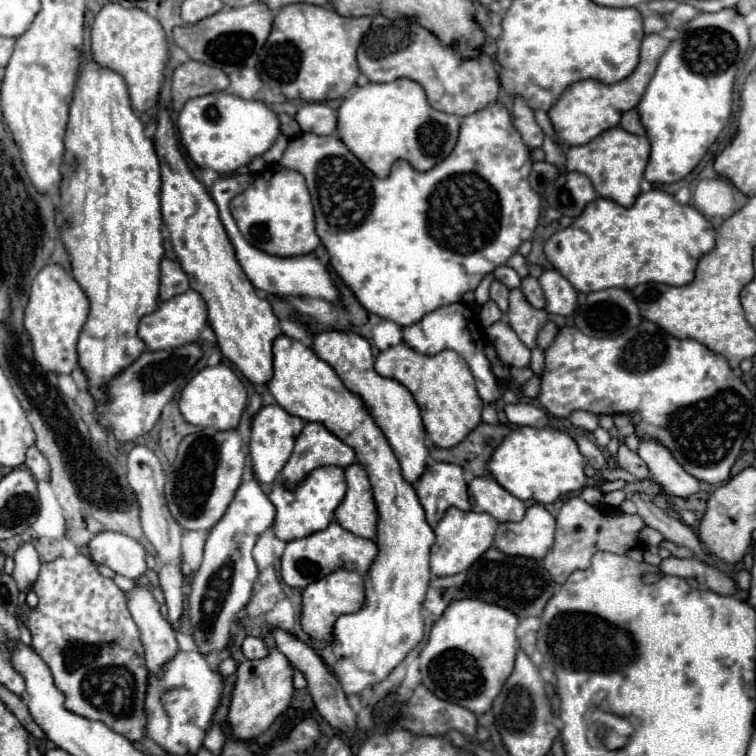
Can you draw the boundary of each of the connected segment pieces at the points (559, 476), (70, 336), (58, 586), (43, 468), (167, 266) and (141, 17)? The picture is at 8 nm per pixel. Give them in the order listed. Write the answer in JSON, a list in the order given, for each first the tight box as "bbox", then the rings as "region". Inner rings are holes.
[{"bbox":[489,427,587,505],"region":[[[519,427],[511,431],[489,459],[489,471],[495,481],[521,501],[537,501],[541,505],[557,501],[557,497],[581,491],[587,485],[585,457],[577,449],[573,435],[559,429]]]},{"bbox":[25,265,89,373],"region":[[[47,265],[33,279],[25,309],[25,329],[33,341],[35,361],[49,373],[65,373],[77,367],[77,337],[89,315],[89,301],[79,283],[61,267]]]},{"bbox":[25,553,149,741],"region":[[[81,553],[71,559],[59,557],[51,563],[43,563],[39,579],[33,585],[33,591],[37,593],[39,603],[29,613],[25,627],[31,631],[33,649],[49,665],[57,689],[65,693],[65,709],[85,719],[101,721],[109,729],[127,737],[129,741],[141,741],[145,737],[145,725],[147,725],[145,695],[147,695],[149,671],[145,669],[145,649],[139,639],[139,629],[135,621],[131,619],[129,607],[127,607],[127,593],[121,591],[113,579],[103,577],[95,561]],[[113,667],[117,667],[117,673],[105,673]],[[93,677],[103,677],[101,707],[91,707],[91,703],[83,695],[83,681],[91,681]]]},{"bbox":[25,445,49,481],"region":[[[33,445],[27,449],[27,459],[25,465],[31,469],[31,473],[35,475],[37,481],[47,481],[49,479],[49,463],[43,457],[43,453]]]},{"bbox":[159,259,189,301],"region":[[[163,259],[161,261],[161,291],[159,297],[161,301],[169,301],[175,295],[181,295],[189,289],[187,275],[183,273],[181,265],[173,259]]]},{"bbox":[91,5,167,111],"region":[[[105,5],[91,27],[91,53],[93,61],[103,69],[119,73],[131,97],[131,107],[135,111],[149,111],[157,105],[159,83],[163,79],[163,65],[167,63],[167,39],[163,27],[155,17],[143,9],[125,9],[123,5]]]}]

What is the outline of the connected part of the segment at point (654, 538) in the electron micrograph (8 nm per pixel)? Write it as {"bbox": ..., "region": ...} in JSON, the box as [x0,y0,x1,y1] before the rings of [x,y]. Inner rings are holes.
{"bbox":[639,529,661,547],"region":[[[641,529],[639,531],[639,539],[649,547],[649,545],[659,545],[661,543],[661,533],[655,529]]]}

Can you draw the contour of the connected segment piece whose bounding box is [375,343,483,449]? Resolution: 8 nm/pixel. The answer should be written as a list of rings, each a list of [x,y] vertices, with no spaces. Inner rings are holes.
[[[399,343],[389,347],[385,353],[379,353],[375,371],[381,377],[397,379],[411,391],[421,409],[425,431],[439,449],[453,449],[481,423],[483,401],[479,399],[473,373],[455,351],[447,349],[437,355],[421,355],[409,349],[405,343]]]

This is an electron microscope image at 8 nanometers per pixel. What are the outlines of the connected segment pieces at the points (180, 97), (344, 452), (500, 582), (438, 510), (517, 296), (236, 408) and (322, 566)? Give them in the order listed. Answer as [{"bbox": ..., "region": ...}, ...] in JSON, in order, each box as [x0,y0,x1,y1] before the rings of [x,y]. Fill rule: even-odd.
[{"bbox":[171,61,229,111],"region":[[[187,61],[173,71],[171,93],[173,109],[181,111],[189,97],[201,97],[205,93],[225,91],[229,87],[229,77],[221,69],[209,69],[201,61]]]},{"bbox":[281,423,355,487],"region":[[[305,423],[301,435],[295,441],[293,455],[281,471],[281,479],[293,487],[315,467],[347,467],[351,463],[355,463],[355,451],[349,445],[337,439],[321,423]]]},{"bbox":[423,547,555,617],"region":[[[491,547],[471,565],[471,569],[457,573],[453,577],[433,577],[431,585],[427,589],[423,607],[429,613],[433,613],[435,617],[441,617],[441,613],[453,599],[475,597],[481,601],[489,601],[489,603],[507,607],[517,617],[531,617],[531,615],[539,617],[543,613],[545,603],[553,595],[553,587],[555,587],[553,579],[549,577],[549,573],[543,567],[539,567],[539,563],[535,559],[511,557],[511,555],[505,555],[505,553],[497,551],[495,547]]]},{"bbox":[413,463,469,529],"region":[[[433,463],[413,485],[417,497],[425,509],[427,523],[435,529],[449,507],[469,511],[467,483],[463,479],[463,469],[455,463]]]},{"bbox":[507,289,549,347],"region":[[[513,289],[509,295],[509,313],[507,313],[511,329],[519,335],[519,339],[529,347],[537,347],[537,333],[549,321],[549,313],[545,309],[533,309],[521,289]]]},{"bbox":[179,363,247,431],"region":[[[223,363],[201,369],[185,385],[181,399],[179,399],[179,409],[187,423],[199,425],[199,427],[211,427],[215,431],[237,429],[237,425],[245,413],[245,407],[247,407],[247,389],[241,383],[241,379],[235,375],[235,371]]]},{"bbox":[281,521,377,589],"region":[[[331,521],[323,531],[315,531],[309,537],[293,539],[287,543],[285,553],[281,557],[281,577],[289,587],[303,589],[309,583],[325,577],[327,573],[331,573],[337,567],[351,569],[351,571],[357,571],[359,575],[365,575],[371,561],[375,559],[375,555],[377,555],[375,541],[357,537],[357,535],[349,533],[347,529],[343,529],[337,521]]]}]

